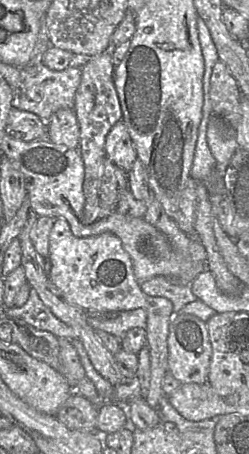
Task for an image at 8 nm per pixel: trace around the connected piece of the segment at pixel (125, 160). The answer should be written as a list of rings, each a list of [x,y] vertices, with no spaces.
[[[122,120],[118,121],[107,134],[105,154],[107,159],[127,173],[137,159],[134,144]]]

